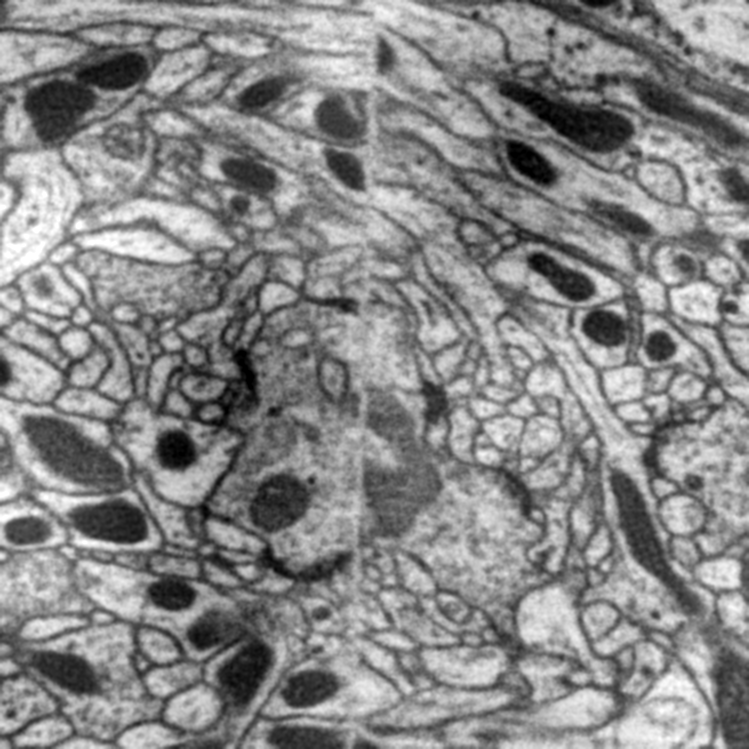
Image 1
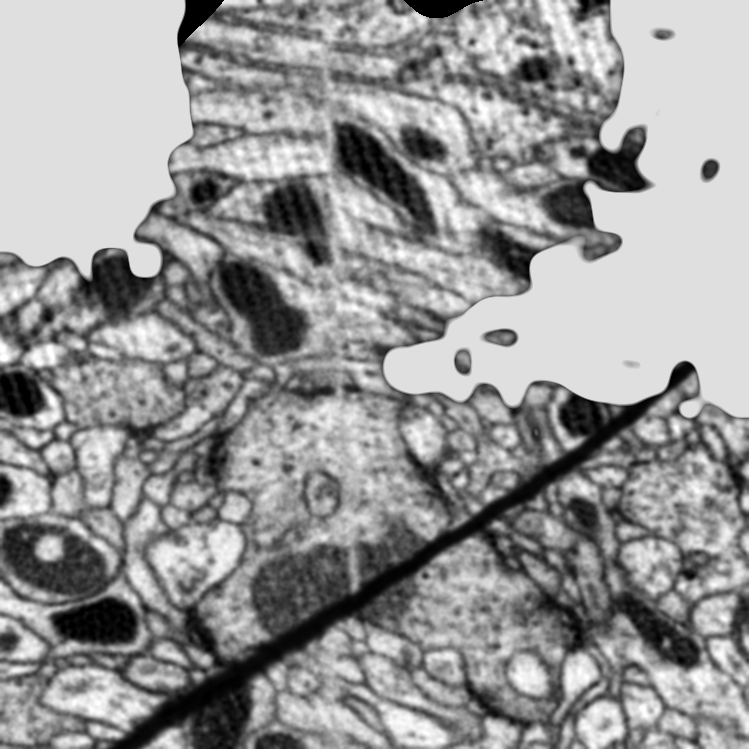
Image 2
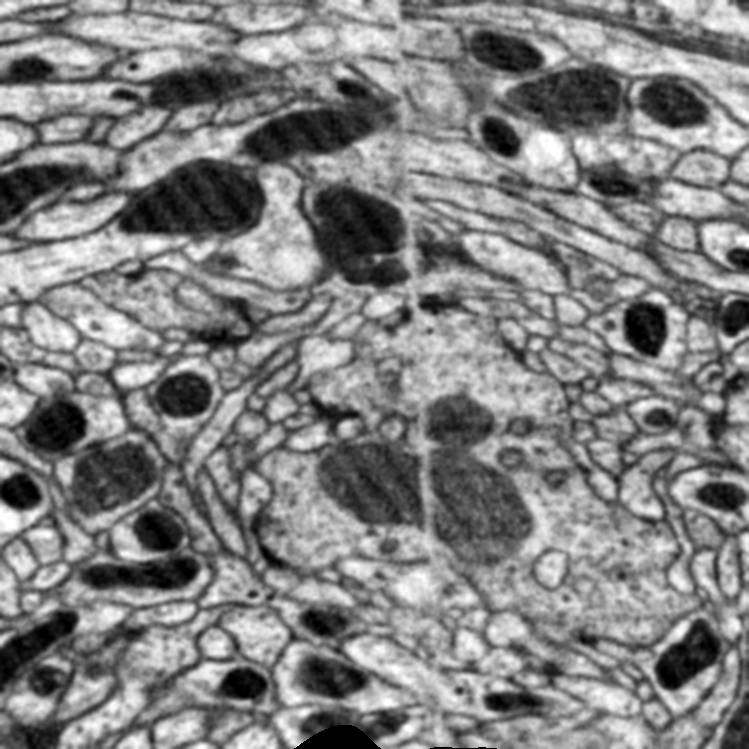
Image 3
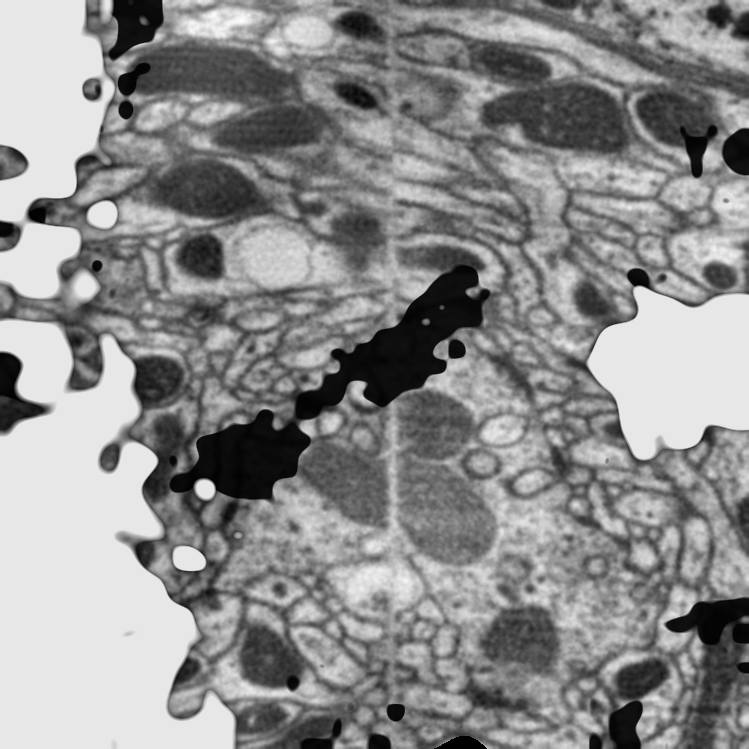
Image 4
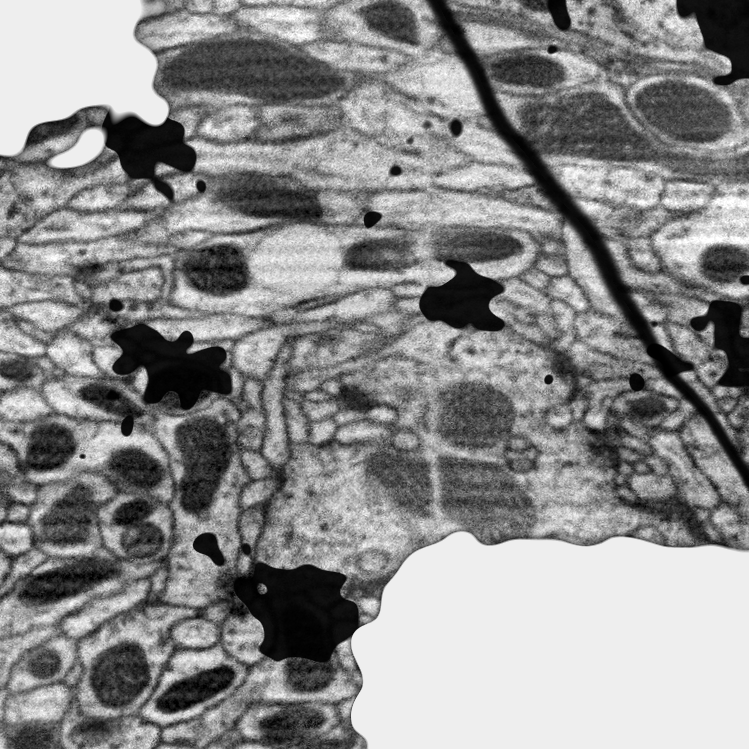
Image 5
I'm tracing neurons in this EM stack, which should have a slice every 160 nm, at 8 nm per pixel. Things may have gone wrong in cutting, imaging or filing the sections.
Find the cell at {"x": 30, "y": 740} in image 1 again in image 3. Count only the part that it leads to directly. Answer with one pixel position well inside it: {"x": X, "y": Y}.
{"x": 181, "y": 729}

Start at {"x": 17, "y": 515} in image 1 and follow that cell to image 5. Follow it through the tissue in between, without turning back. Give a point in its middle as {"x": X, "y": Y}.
{"x": 14, "y": 539}

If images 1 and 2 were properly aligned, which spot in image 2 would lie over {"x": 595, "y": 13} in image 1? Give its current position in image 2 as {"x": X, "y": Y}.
{"x": 551, "y": 82}

